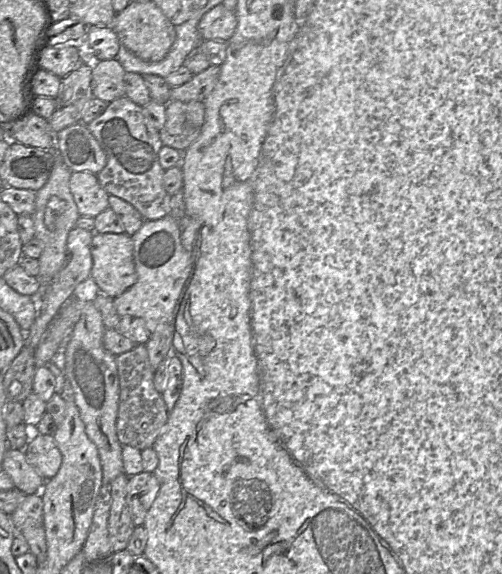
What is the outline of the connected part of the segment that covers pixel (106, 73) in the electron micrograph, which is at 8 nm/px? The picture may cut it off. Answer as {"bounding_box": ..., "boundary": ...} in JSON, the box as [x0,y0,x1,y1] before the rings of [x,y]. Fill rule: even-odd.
{"bounding_box":[89,57,126,103],"boundary":[[[90,57],[89,61],[92,62],[91,89],[94,98],[110,103],[111,101],[124,96],[124,74],[126,71],[120,62],[116,58],[108,60],[93,60]]]}

